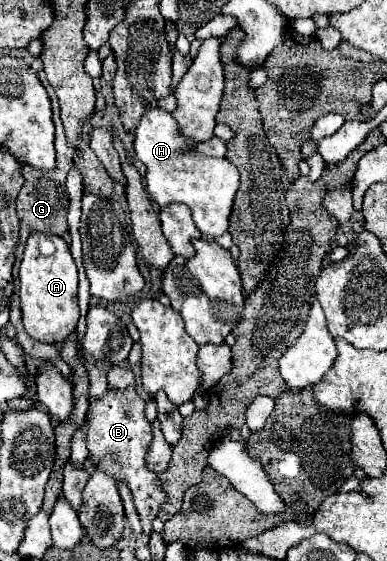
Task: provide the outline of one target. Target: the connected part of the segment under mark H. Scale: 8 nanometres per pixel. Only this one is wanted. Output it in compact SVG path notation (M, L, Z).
M159 107L147 111L141 117L141 121L139 121L137 129L135 129L135 155L147 167L145 183L147 183L149 197L159 207L165 207L169 203L185 203L191 209L193 221L195 221L197 229L201 231L201 235L205 239L215 239L215 237L219 237L219 235L223 235L227 231L233 199L235 199L235 193L239 189L239 173L237 173L237 167L233 163L229 163L227 159L197 153L195 147L197 147L197 143L193 139L189 139L189 137L179 133L179 125L171 117L171 113L159 109Z

